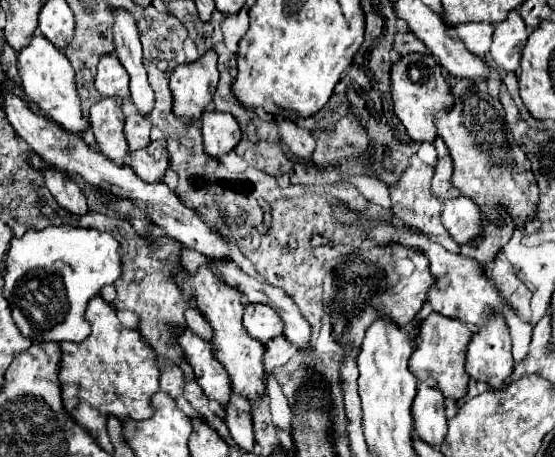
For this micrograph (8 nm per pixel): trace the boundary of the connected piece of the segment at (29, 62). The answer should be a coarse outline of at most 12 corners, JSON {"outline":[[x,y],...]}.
{"outline":[[33,34],[17,52],[25,96],[77,136],[87,130],[67,56]]}

